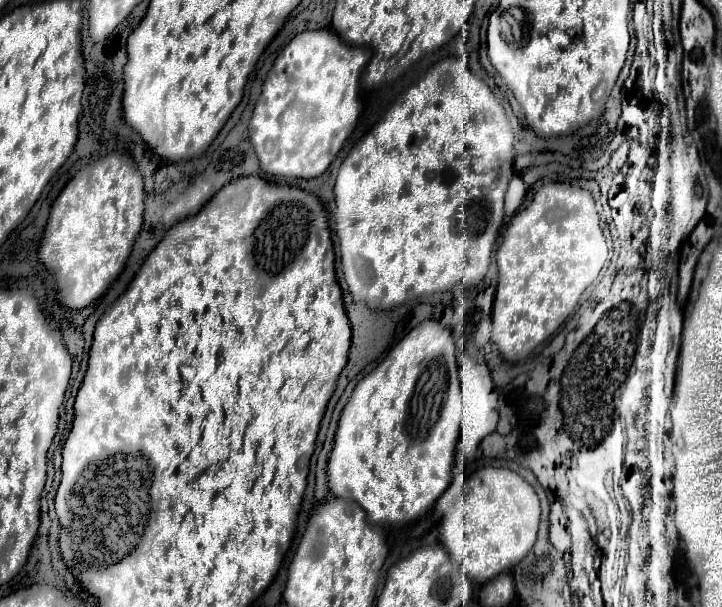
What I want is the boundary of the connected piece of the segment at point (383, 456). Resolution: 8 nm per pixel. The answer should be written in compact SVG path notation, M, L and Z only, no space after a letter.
M430 319L416 325L374 371L358 381L340 415L334 449L328 459L328 487L336 497L360 503L370 523L418 519L448 489L458 441L460 385L456 345L452 331Z

